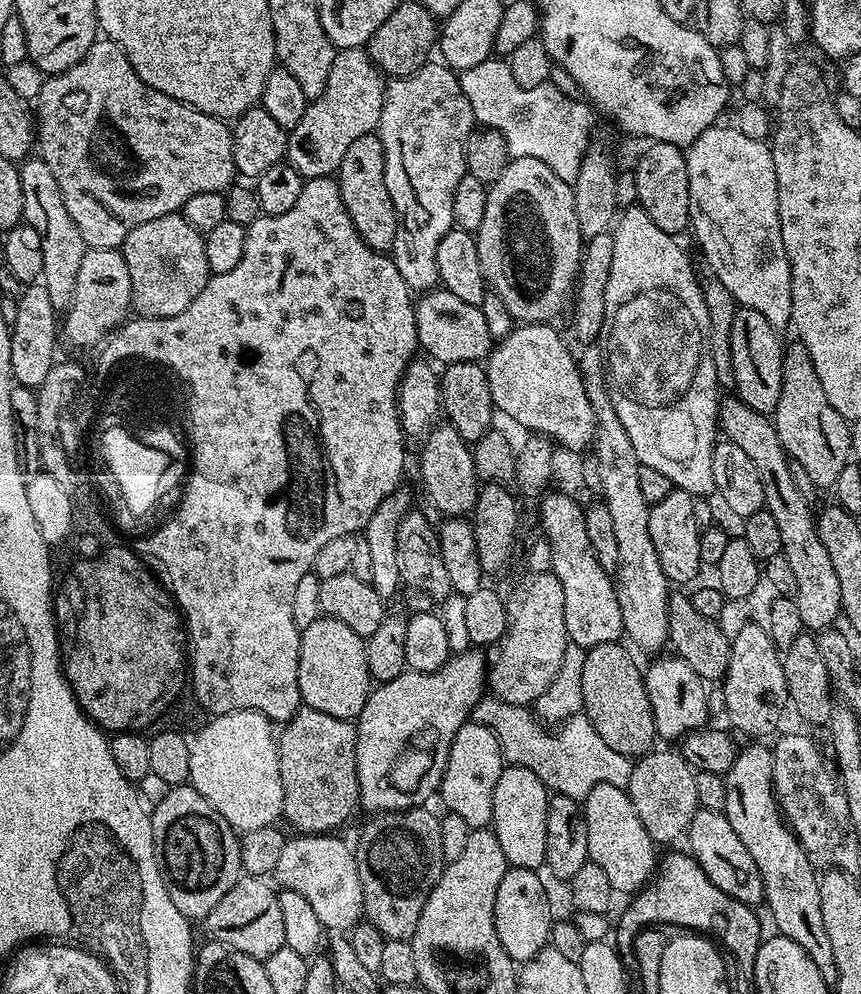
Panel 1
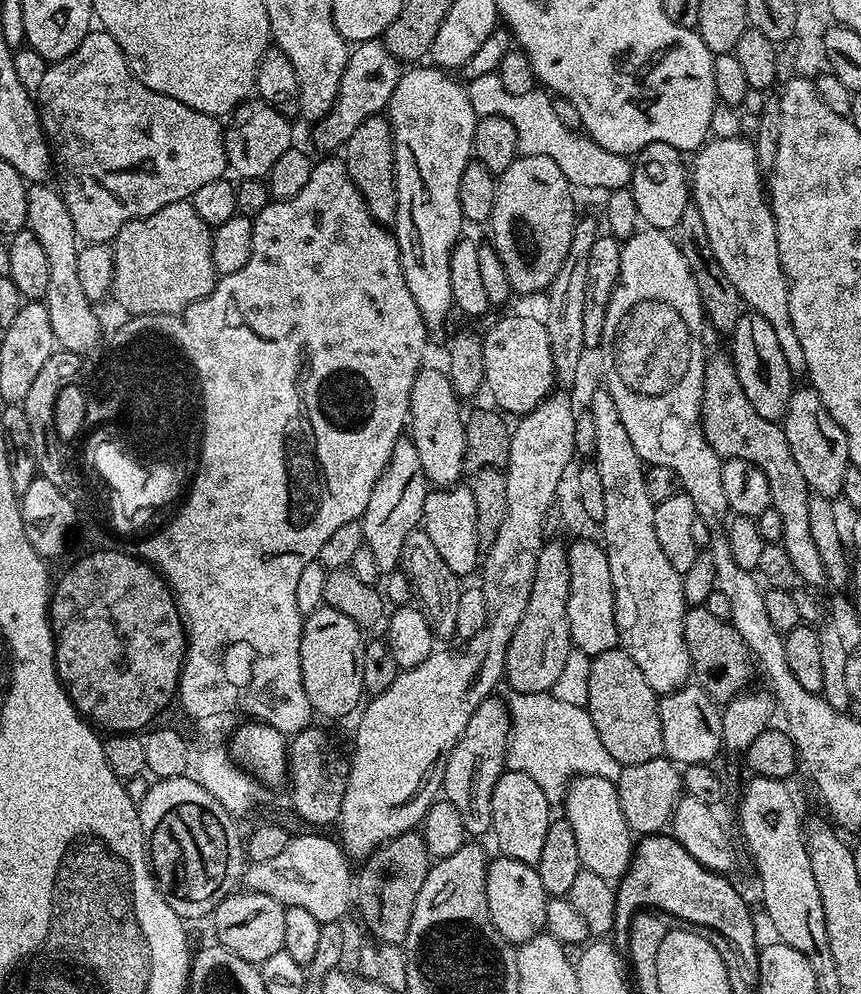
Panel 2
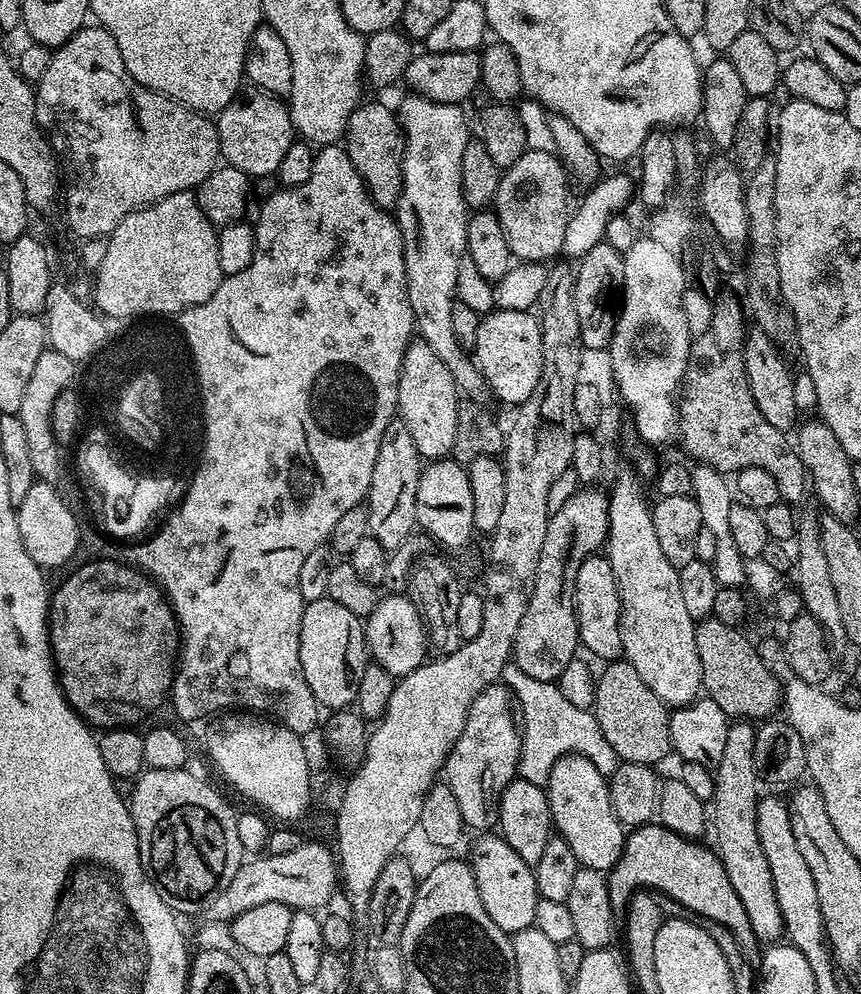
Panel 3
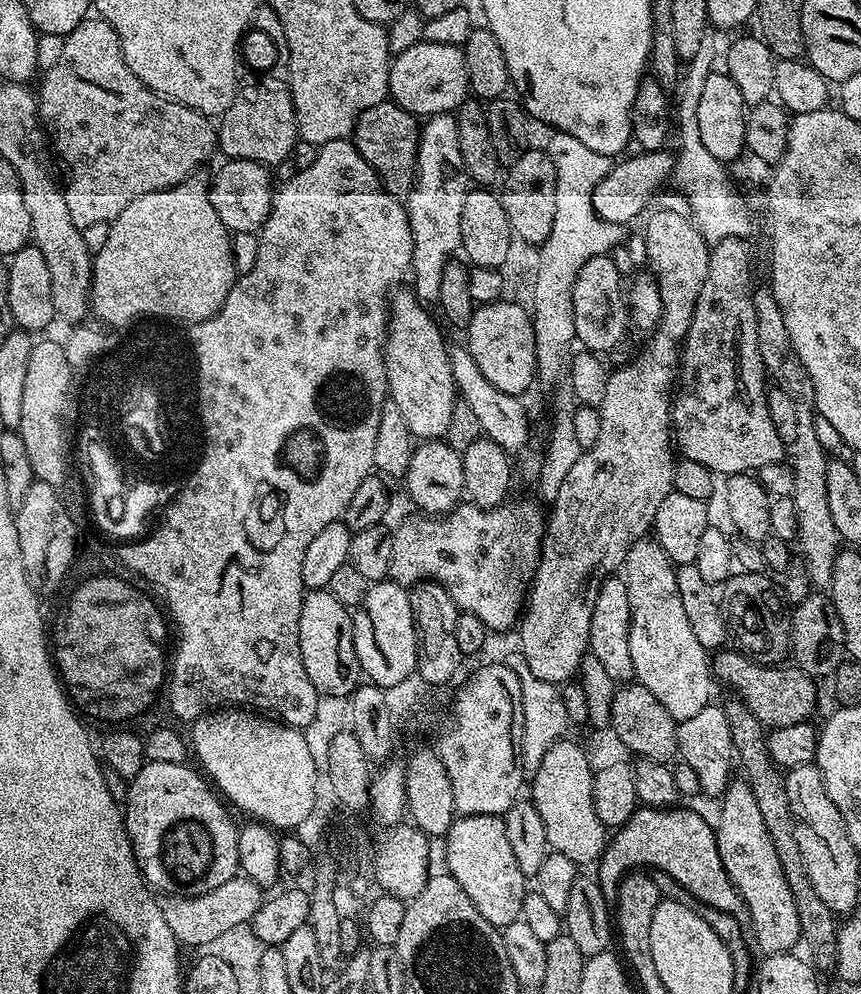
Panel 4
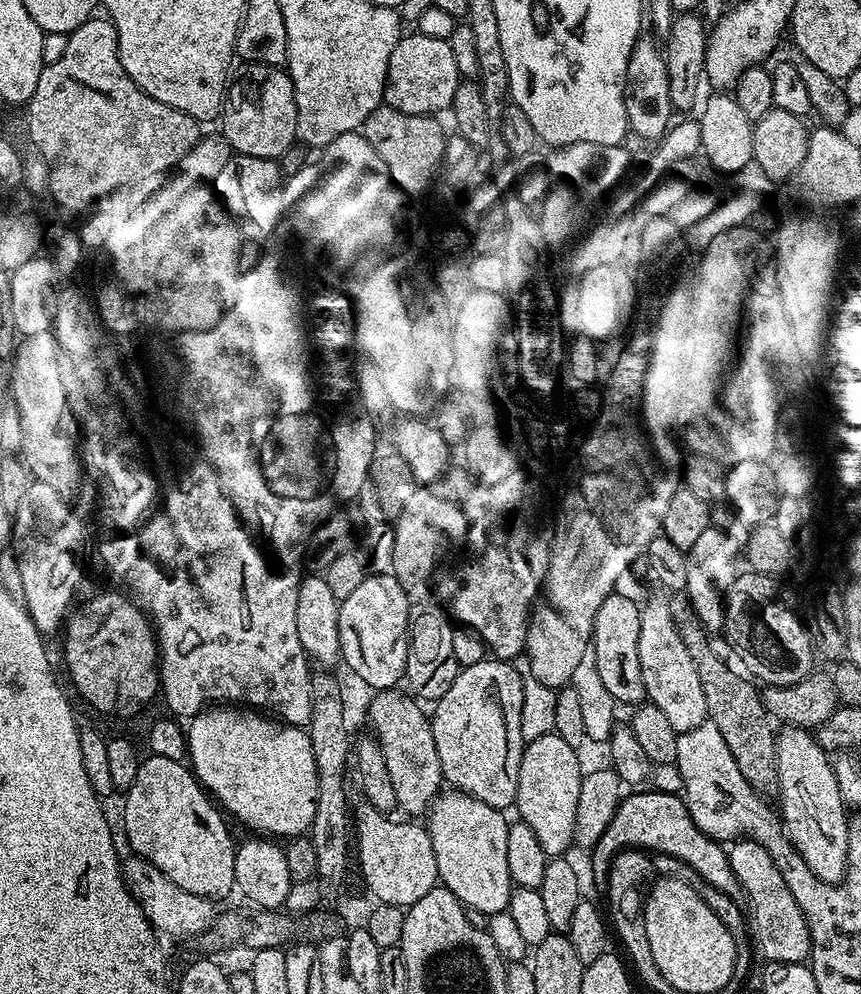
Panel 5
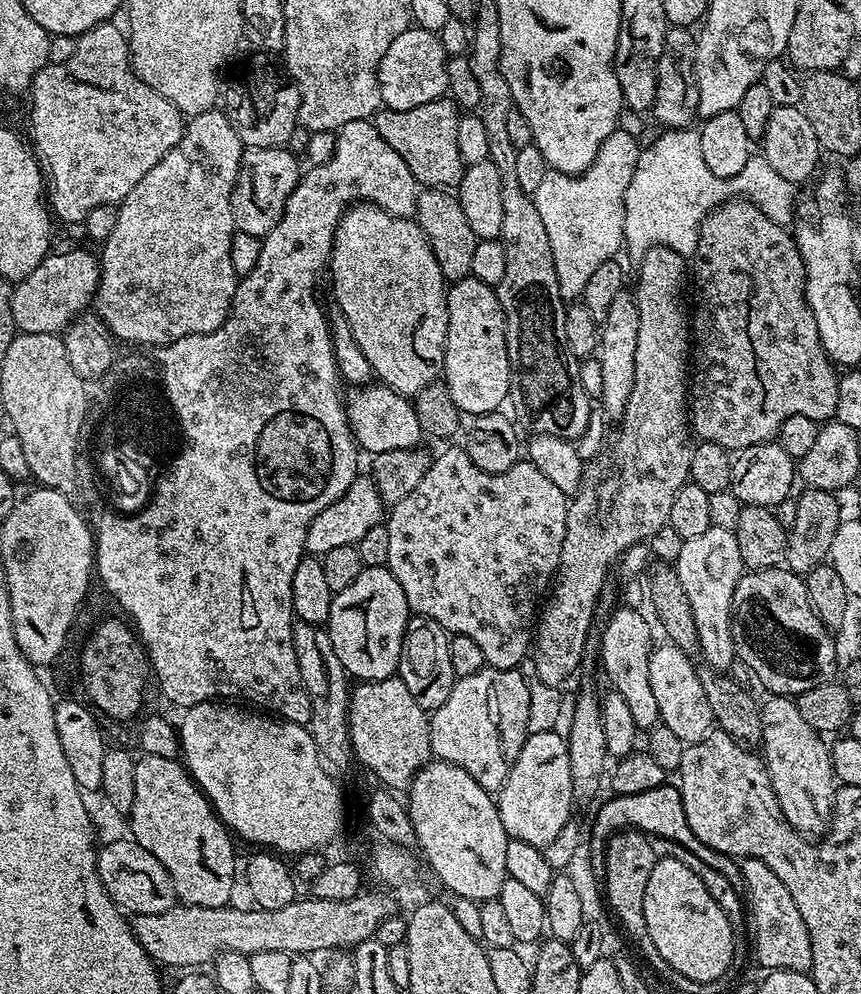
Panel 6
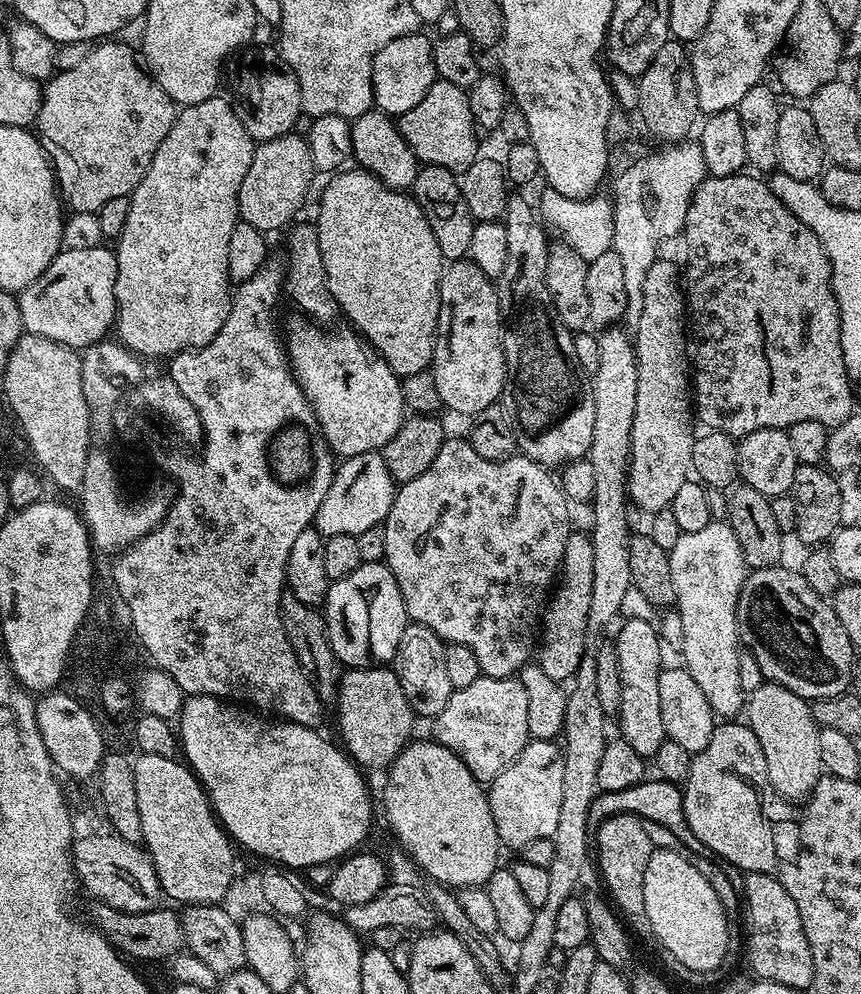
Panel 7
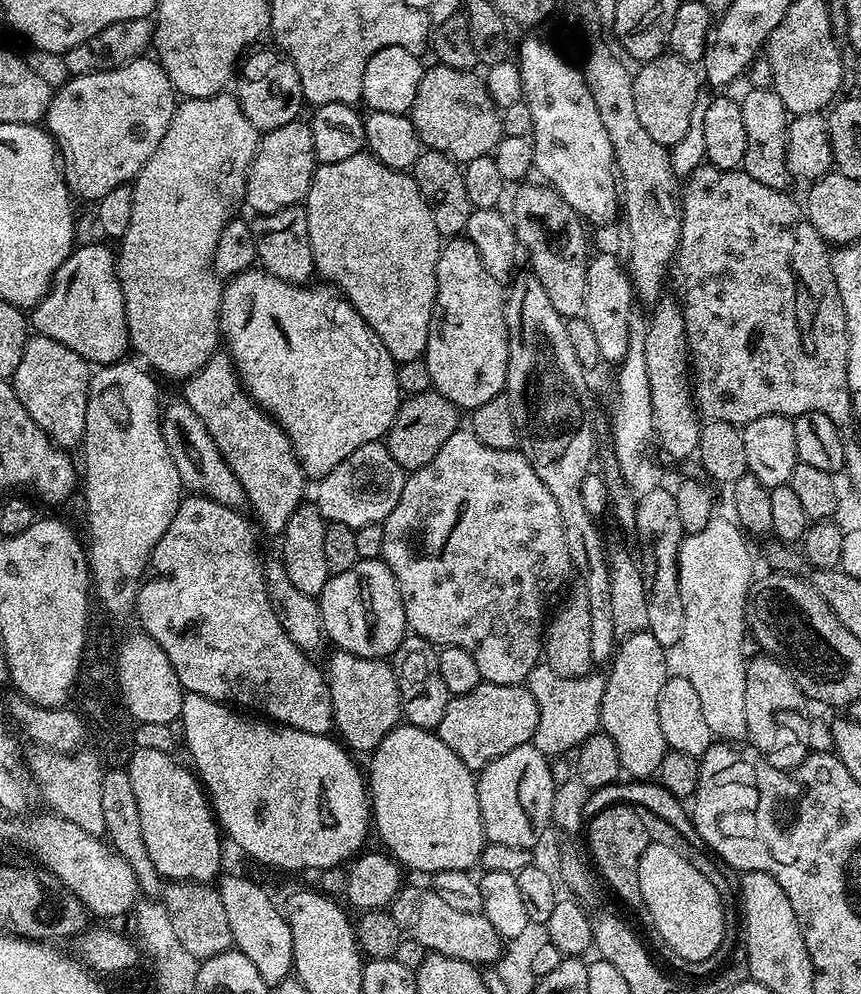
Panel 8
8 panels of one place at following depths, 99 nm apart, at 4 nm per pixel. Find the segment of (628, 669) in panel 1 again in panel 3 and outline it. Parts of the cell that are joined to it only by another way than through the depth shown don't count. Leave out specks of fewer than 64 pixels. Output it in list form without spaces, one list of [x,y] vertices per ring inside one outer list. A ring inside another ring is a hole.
[[[623,658],[605,663],[599,669],[596,676],[596,703],[594,705],[594,715],[602,734],[606,734],[606,742],[614,746],[614,754],[625,764],[646,764],[649,766],[659,765],[659,760],[664,760],[672,752],[672,739],[670,738],[670,715],[669,705],[663,704],[642,682],[642,677],[638,675],[638,670],[629,660]]]

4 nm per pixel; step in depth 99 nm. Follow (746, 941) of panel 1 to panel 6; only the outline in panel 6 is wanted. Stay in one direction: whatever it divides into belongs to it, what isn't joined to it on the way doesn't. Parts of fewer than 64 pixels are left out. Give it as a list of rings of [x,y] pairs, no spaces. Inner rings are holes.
[[[666,782],[654,790],[642,790],[642,794],[626,794],[625,796],[613,795],[608,808],[600,808],[593,818],[592,824],[596,829],[591,829],[586,840],[586,856],[588,852],[588,868],[592,872],[599,873],[604,866],[604,848],[616,832],[635,830],[648,836],[661,836],[670,838],[670,842],[678,842],[678,846],[686,846],[690,854],[702,858],[714,870],[718,870],[730,881],[730,887],[743,893],[746,890],[746,882],[742,878],[742,870],[739,863],[733,857],[722,854],[710,846],[706,846],[690,830],[690,822],[686,822],[686,810],[682,806],[679,787],[675,783]]]

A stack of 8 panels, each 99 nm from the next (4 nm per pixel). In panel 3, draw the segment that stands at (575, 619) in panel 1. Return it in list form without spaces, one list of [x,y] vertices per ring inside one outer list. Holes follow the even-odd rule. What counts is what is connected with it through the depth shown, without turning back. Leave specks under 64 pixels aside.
[[[588,554],[580,564],[580,569],[574,572],[574,599],[576,602],[576,621],[580,631],[580,644],[593,652],[604,662],[621,659],[624,647],[622,646],[622,634],[620,633],[620,599],[618,598],[618,582],[612,573],[612,567],[607,555]]]

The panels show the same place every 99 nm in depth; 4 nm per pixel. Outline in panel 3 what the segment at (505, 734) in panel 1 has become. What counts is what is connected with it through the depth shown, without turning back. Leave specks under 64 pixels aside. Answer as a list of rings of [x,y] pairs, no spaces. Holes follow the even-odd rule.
[[[509,662],[502,670],[500,680],[511,690],[513,701],[518,709],[518,723],[520,730],[520,766],[518,769],[519,779],[535,784],[547,785],[550,778],[550,770],[554,762],[563,756],[584,756],[607,778],[616,771],[618,758],[614,754],[614,746],[606,742],[606,734],[598,726],[595,715],[589,709],[573,706],[562,694],[559,683],[538,682],[536,678],[530,678],[528,674],[522,674],[522,670],[514,662]]]

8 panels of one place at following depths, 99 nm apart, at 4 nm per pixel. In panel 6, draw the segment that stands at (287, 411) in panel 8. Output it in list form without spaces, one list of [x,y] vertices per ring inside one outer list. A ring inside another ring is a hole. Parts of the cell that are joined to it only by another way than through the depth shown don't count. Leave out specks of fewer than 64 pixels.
[[[379,382],[369,383],[359,390],[347,393],[346,407],[348,424],[357,445],[368,454],[389,452],[390,450],[406,450],[415,448],[421,443],[422,433],[418,426],[418,414],[415,403],[409,397],[400,396],[394,389]]]

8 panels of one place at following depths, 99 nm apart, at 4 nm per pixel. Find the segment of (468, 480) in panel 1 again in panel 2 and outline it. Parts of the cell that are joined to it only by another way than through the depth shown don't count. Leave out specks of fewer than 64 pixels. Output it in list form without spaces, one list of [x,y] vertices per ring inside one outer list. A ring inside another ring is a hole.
[[[421,367],[419,373],[413,380],[408,399],[408,419],[410,421],[410,435],[414,442],[414,447],[418,449],[418,458],[422,461],[422,470],[426,474],[429,485],[432,486],[451,486],[461,479],[460,475],[465,475],[464,450],[464,421],[465,417],[460,416],[461,397],[457,396],[451,380],[448,378],[447,371],[439,372],[436,368]]]

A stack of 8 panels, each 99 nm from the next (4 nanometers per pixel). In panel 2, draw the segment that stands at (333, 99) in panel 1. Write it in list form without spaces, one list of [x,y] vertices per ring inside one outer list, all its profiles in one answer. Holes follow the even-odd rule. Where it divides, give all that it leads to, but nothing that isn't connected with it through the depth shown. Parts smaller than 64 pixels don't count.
[[[379,39],[361,40],[349,51],[346,70],[342,70],[342,82],[338,88],[334,106],[315,125],[316,144],[320,148],[339,149],[350,134],[366,122],[366,118],[381,115],[387,109],[402,75],[401,61]]]

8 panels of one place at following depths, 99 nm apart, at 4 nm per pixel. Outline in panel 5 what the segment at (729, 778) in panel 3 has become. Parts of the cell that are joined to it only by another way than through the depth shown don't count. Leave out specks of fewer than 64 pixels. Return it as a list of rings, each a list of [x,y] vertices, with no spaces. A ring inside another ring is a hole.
[[[740,838],[727,849],[727,853],[730,870],[734,870],[744,888],[746,908],[750,913],[750,940],[755,951],[772,960],[768,962],[773,965],[805,963],[812,950],[808,923],[798,902],[794,902],[794,894],[790,894],[790,886],[786,886],[782,874],[778,874],[778,866],[774,866],[774,858],[770,858],[766,846]]]

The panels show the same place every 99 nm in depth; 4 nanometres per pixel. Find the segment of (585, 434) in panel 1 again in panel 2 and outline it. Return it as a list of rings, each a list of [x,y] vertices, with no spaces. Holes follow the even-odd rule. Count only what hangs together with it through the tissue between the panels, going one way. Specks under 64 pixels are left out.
[[[504,316],[488,333],[483,333],[482,339],[484,383],[486,392],[492,395],[491,403],[504,414],[523,414],[537,408],[557,383],[554,358],[550,354],[550,334],[546,334],[543,319]]]

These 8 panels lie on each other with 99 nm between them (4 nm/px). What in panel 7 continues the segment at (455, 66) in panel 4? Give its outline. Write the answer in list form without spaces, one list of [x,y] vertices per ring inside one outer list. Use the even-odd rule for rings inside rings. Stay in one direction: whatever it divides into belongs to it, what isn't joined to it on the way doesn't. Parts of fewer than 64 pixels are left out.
[[[413,34],[394,38],[394,42],[386,42],[386,46],[378,50],[372,59],[372,103],[379,111],[398,118],[426,98],[426,90],[430,90],[438,78],[432,46],[433,41],[427,40],[424,34]]]

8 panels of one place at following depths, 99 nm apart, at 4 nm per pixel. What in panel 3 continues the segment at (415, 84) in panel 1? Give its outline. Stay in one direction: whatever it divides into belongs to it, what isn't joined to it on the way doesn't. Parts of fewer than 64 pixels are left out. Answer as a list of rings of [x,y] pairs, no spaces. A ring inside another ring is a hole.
[[[408,94],[408,97],[401,102],[398,107],[398,115],[400,118],[400,126],[404,130],[404,192],[400,196],[400,203],[394,209],[396,223],[400,225],[400,233],[404,239],[404,261],[406,262],[406,282],[408,283],[408,305],[412,308],[412,313],[416,319],[416,332],[419,339],[424,340],[430,346],[430,350],[434,350],[434,354],[438,354],[438,358],[442,358],[442,362],[446,362],[446,370],[452,372],[452,377],[456,383],[457,389],[465,397],[479,397],[480,391],[485,391],[486,385],[483,376],[480,375],[480,370],[476,366],[476,361],[454,338],[454,325],[450,322],[450,314],[457,304],[456,298],[456,283],[458,282],[458,262],[466,255],[468,251],[468,243],[466,242],[466,230],[468,229],[468,217],[470,209],[464,202],[462,194],[462,153],[465,152],[466,146],[470,139],[468,133],[468,120],[464,117],[465,109],[459,104],[443,104],[442,102],[434,102],[428,100],[425,96]]]

